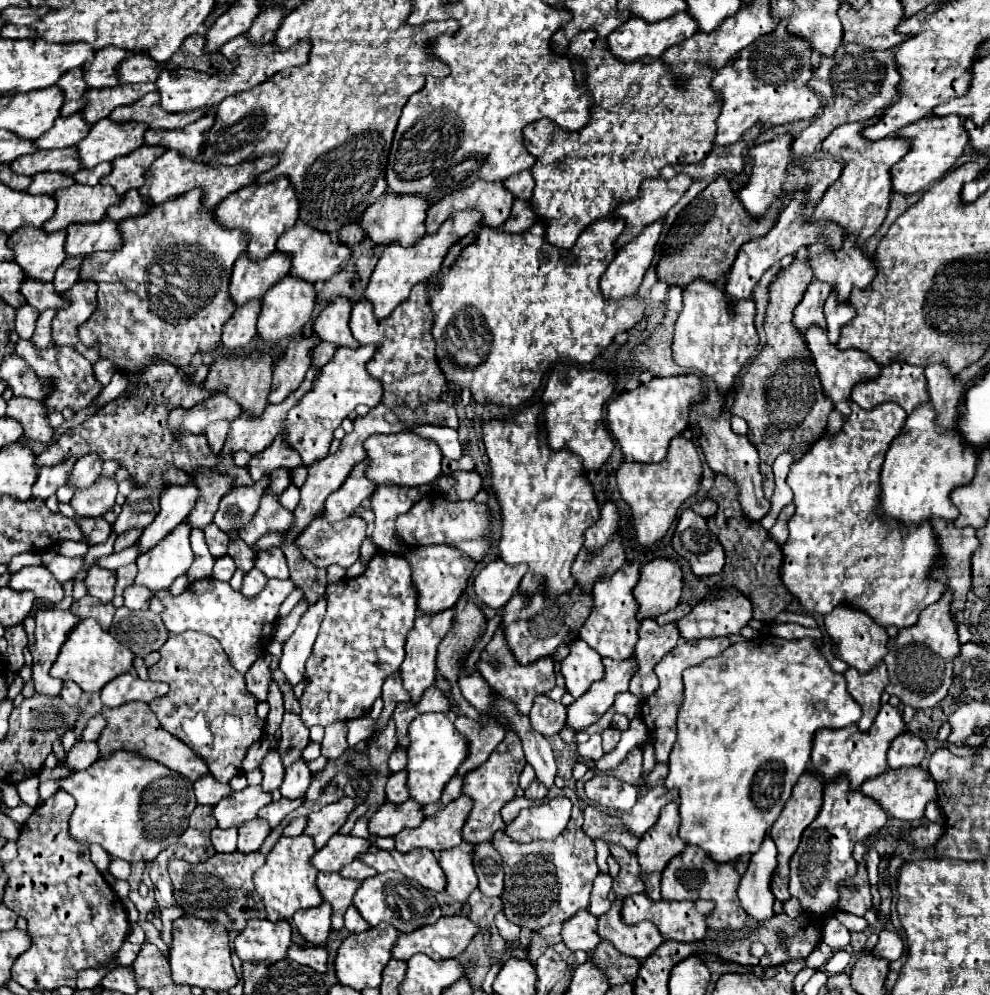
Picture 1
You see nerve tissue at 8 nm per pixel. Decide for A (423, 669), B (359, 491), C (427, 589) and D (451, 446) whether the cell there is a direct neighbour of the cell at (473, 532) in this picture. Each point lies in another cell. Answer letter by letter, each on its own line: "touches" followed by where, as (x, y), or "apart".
A: apart
B: apart
C: touches (445, 543)
D: apart

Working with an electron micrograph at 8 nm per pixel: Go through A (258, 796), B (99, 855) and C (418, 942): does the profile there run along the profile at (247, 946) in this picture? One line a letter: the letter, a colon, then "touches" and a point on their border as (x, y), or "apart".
A: apart
B: apart
C: apart

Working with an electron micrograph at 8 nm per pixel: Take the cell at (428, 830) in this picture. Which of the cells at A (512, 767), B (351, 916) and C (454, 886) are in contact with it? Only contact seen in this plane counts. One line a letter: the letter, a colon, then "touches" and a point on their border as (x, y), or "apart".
A: touches (467, 814)
B: apart
C: touches (450, 848)

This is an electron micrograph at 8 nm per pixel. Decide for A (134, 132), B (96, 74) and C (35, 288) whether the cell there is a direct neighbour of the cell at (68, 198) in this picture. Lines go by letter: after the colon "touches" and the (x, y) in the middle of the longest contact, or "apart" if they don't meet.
A: apart
B: apart
C: apart

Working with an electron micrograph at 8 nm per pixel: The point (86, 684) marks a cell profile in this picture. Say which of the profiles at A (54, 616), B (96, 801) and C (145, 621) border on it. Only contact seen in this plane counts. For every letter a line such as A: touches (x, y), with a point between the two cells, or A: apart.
A: touches (58, 653)
B: apart
C: touches (121, 643)

